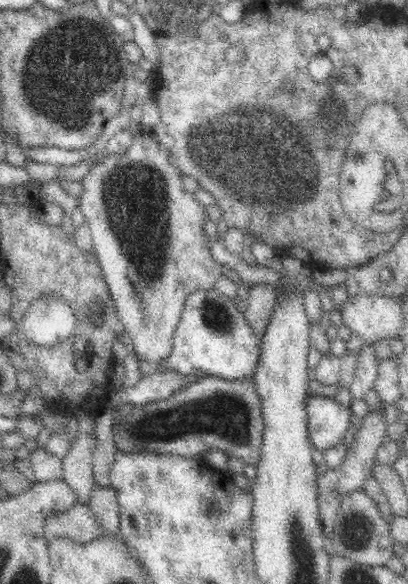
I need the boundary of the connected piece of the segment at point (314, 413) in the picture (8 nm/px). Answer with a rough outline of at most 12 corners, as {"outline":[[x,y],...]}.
{"outline":[[306,395],[308,441],[342,441],[352,413],[334,398]]}

